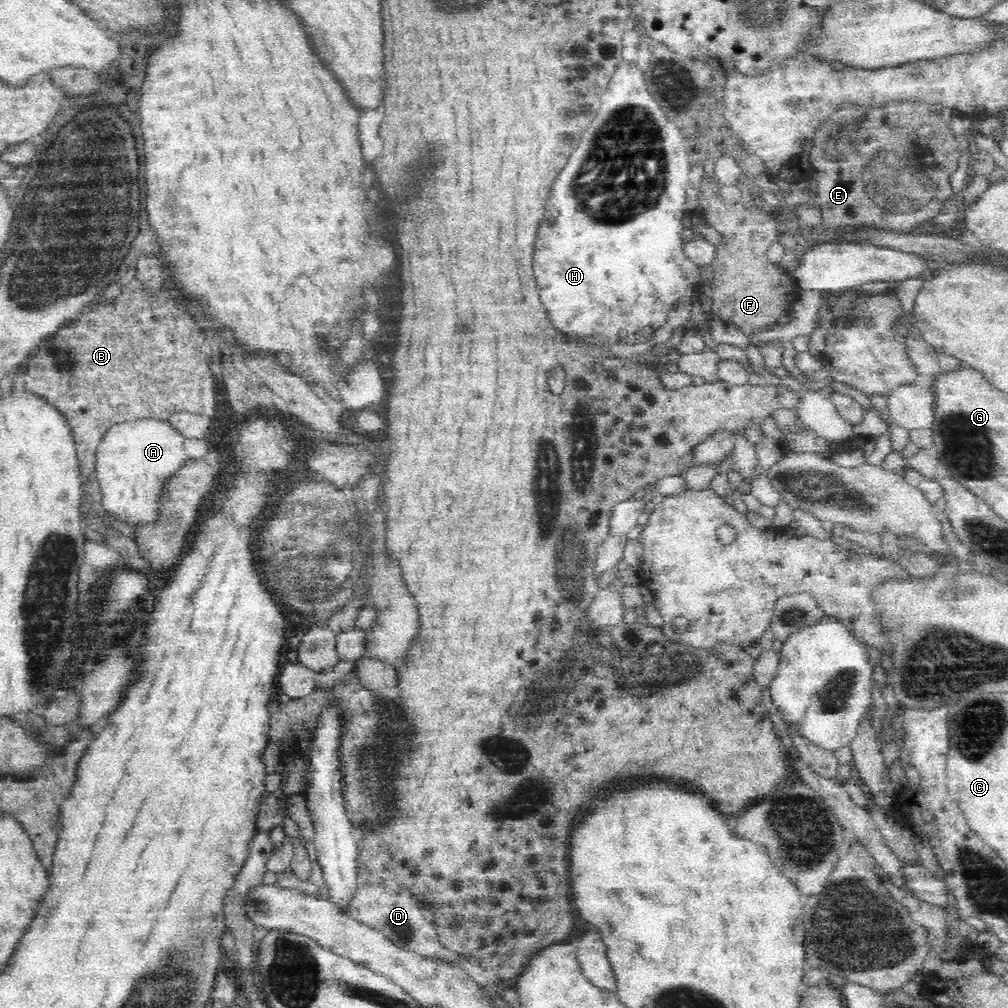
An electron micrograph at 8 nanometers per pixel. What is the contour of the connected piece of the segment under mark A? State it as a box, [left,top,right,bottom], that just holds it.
[94,417,188,526]

